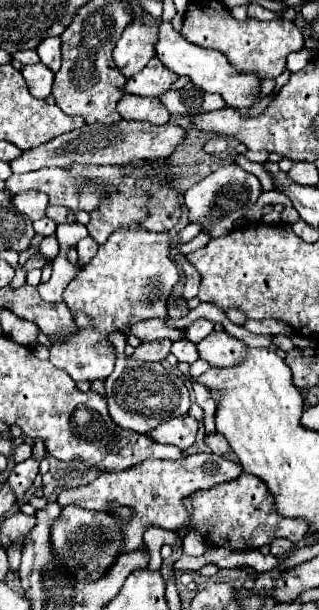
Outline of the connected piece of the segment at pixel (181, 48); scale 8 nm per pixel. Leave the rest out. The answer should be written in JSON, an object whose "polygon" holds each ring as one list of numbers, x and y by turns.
{"polygon":[[161,21,161,25,159,25,159,41,157,41,155,51,157,51,157,57,161,59,161,63,165,67,175,71,177,75,185,75,185,77,193,79,193,83,197,87,201,87,203,91,221,95,223,101,227,105,235,107,235,109,251,109,259,99,261,79,255,73,243,73,243,71,235,69,221,51,201,49,201,47,189,43,187,39,183,39,183,35,179,31,175,31,171,27,171,23]]}

